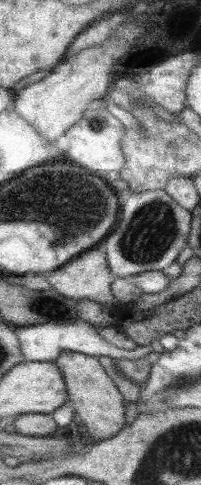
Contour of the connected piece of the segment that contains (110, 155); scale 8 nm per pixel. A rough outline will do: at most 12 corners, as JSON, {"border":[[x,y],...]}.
{"border":[[91,105],[65,134],[72,162],[102,172],[126,162],[126,128]]}

